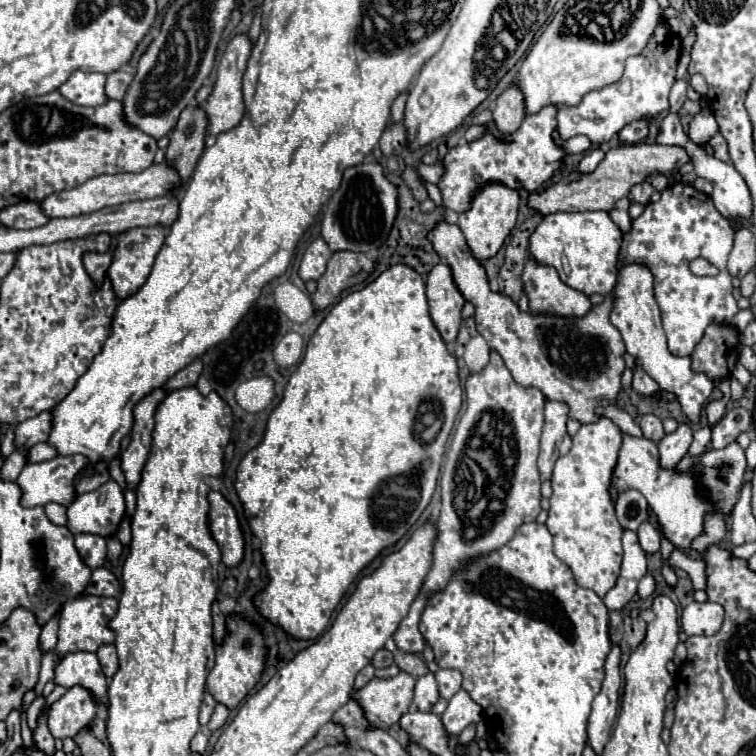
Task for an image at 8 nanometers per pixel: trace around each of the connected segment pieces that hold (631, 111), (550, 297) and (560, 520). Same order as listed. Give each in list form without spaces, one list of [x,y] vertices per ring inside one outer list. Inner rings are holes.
[[[662,20],[658,22],[652,38],[644,46],[644,50],[638,56],[632,56],[626,60],[624,74],[618,82],[608,84],[600,90],[594,90],[582,98],[578,106],[562,106],[558,110],[558,132],[564,140],[584,134],[590,138],[592,144],[602,144],[608,142],[622,126],[634,122],[634,120],[644,120],[644,118],[654,118],[660,112],[668,110],[668,94],[670,88],[676,80],[676,66],[680,58],[680,38],[672,34],[670,26]]]
[[[528,258],[524,272],[524,292],[530,298],[530,310],[550,310],[550,314],[586,314],[590,300],[582,292],[566,286],[552,266],[542,266]]]
[[[602,418],[594,424],[584,424],[572,438],[572,450],[566,456],[560,456],[552,474],[552,496],[550,496],[550,510],[546,526],[554,538],[554,554],[572,570],[574,580],[582,588],[594,590],[600,598],[606,596],[606,592],[616,584],[616,578],[620,574],[622,564],[622,526],[618,526],[614,504],[610,498],[610,478],[616,466],[618,458],[618,446],[622,442],[620,428],[608,420]]]

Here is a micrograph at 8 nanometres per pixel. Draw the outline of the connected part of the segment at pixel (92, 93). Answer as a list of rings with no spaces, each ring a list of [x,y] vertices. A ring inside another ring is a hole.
[[[72,72],[70,78],[58,88],[58,92],[78,106],[100,106],[102,102],[106,102],[106,94],[102,94],[104,84],[104,74]]]

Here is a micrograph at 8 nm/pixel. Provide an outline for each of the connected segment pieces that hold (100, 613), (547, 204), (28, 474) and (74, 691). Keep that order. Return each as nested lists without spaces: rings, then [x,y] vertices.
[[[84,594],[78,596],[70,602],[66,602],[60,610],[60,630],[58,630],[58,646],[56,652],[58,656],[68,654],[68,652],[96,652],[98,646],[106,644],[106,642],[114,642],[116,634],[114,630],[108,626],[110,618],[116,614],[118,610],[118,600],[116,598],[104,598],[104,596],[92,596],[92,594]]]
[[[634,144],[634,146],[618,146],[606,152],[606,158],[598,164],[598,168],[590,174],[570,172],[560,182],[550,186],[542,194],[530,196],[530,208],[540,214],[554,214],[554,212],[586,212],[586,210],[612,210],[616,200],[628,196],[630,188],[638,182],[644,182],[648,176],[654,174],[670,174],[678,170],[682,164],[690,162],[686,158],[686,150],[680,146],[662,146],[662,144]]]
[[[80,454],[74,456],[56,456],[46,462],[26,464],[16,478],[16,484],[22,490],[22,506],[46,506],[48,502],[58,502],[68,506],[74,498],[74,482],[78,470],[86,466],[86,458]]]
[[[72,686],[68,692],[50,706],[48,726],[54,738],[74,738],[82,728],[86,728],[96,716],[98,702],[90,690],[82,686]]]

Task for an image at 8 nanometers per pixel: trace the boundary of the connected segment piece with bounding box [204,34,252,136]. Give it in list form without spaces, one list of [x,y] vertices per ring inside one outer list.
[[[236,34],[222,58],[220,58],[220,64],[218,64],[218,78],[216,78],[216,84],[214,84],[214,90],[212,94],[208,96],[206,100],[206,114],[210,118],[210,126],[208,126],[208,134],[220,134],[220,132],[226,132],[226,130],[232,130],[234,126],[238,126],[240,118],[242,118],[242,110],[244,110],[244,102],[242,102],[242,70],[246,70],[246,58],[250,58],[250,50],[252,50],[252,42],[248,38],[248,34]]]

